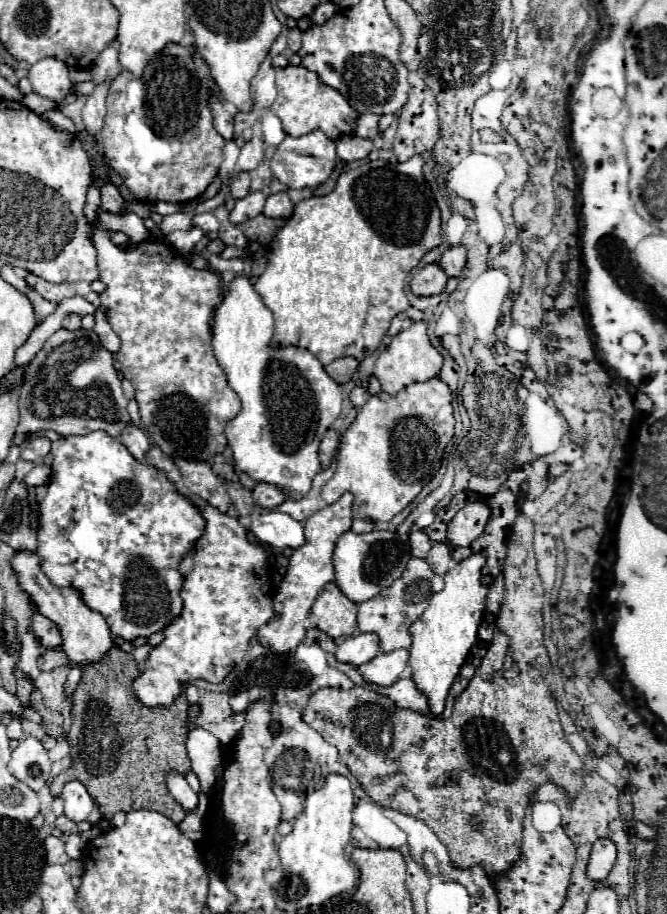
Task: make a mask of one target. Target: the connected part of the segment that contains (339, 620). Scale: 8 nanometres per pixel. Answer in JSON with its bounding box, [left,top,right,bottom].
[309,582,357,638]

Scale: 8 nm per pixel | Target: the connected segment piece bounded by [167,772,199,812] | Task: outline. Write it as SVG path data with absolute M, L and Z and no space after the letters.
M169 772L167 774L167 786L171 796L183 806L183 810L195 810L199 804L199 796L189 788L187 780L183 776L179 776L177 772Z

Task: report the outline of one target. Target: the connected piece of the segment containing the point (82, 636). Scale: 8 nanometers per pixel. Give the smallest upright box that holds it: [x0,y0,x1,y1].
[11,550,113,666]

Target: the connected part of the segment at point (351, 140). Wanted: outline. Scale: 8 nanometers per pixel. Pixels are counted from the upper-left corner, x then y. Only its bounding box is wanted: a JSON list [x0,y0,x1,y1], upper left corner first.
[335,134,375,162]

